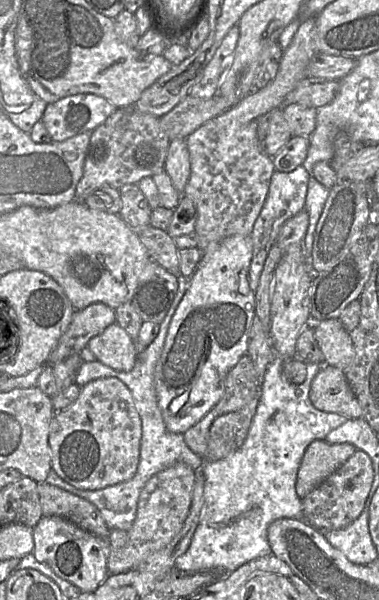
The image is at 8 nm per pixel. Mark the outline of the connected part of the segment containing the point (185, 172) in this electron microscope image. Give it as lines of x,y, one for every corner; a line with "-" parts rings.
185,139
170,140
164,170
180,195
184,194
190,176
190,159

